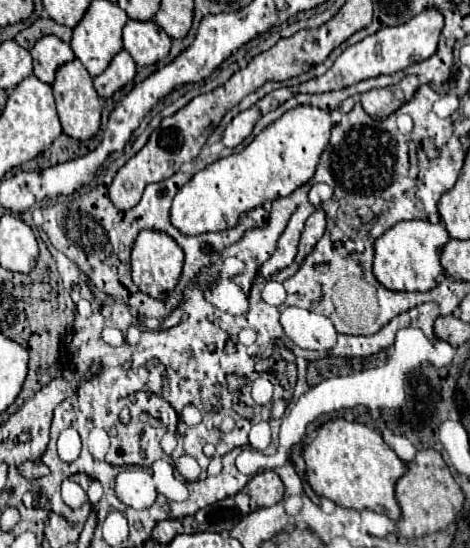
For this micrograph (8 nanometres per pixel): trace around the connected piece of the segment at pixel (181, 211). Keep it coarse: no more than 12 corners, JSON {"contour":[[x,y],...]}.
{"contour":[[296,105],[174,197],[186,235],[234,227],[314,175],[330,113]]}

